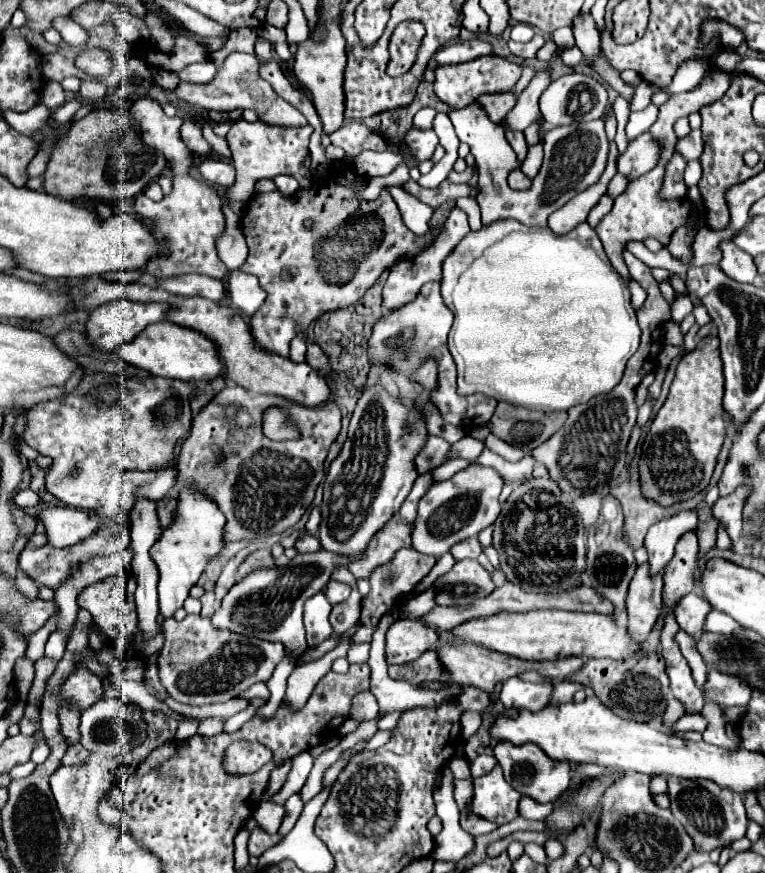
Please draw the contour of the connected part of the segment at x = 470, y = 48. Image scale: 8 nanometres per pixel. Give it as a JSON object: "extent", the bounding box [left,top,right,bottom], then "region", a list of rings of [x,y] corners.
{"extent":[434,39,492,65],"region":[[[472,39],[472,41],[458,41],[452,43],[444,49],[438,49],[434,55],[434,61],[440,65],[450,65],[450,63],[464,63],[464,61],[472,61],[476,57],[488,55],[492,49],[488,43]]]}

